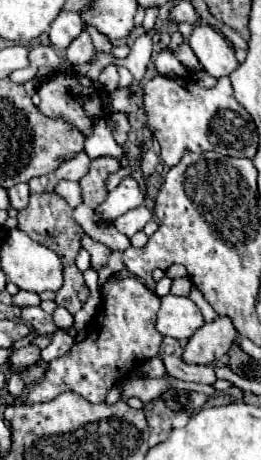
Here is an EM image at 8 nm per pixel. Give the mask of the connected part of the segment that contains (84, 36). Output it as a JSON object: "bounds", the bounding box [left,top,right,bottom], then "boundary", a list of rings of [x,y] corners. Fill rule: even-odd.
{"bounds":[67,30,95,66],"boundary":[[[87,30],[81,32],[81,36],[77,36],[69,46],[67,46],[67,62],[73,64],[73,66],[81,66],[81,64],[87,64],[95,54],[95,48],[93,48],[93,42],[91,42],[91,36],[87,34]]]}

